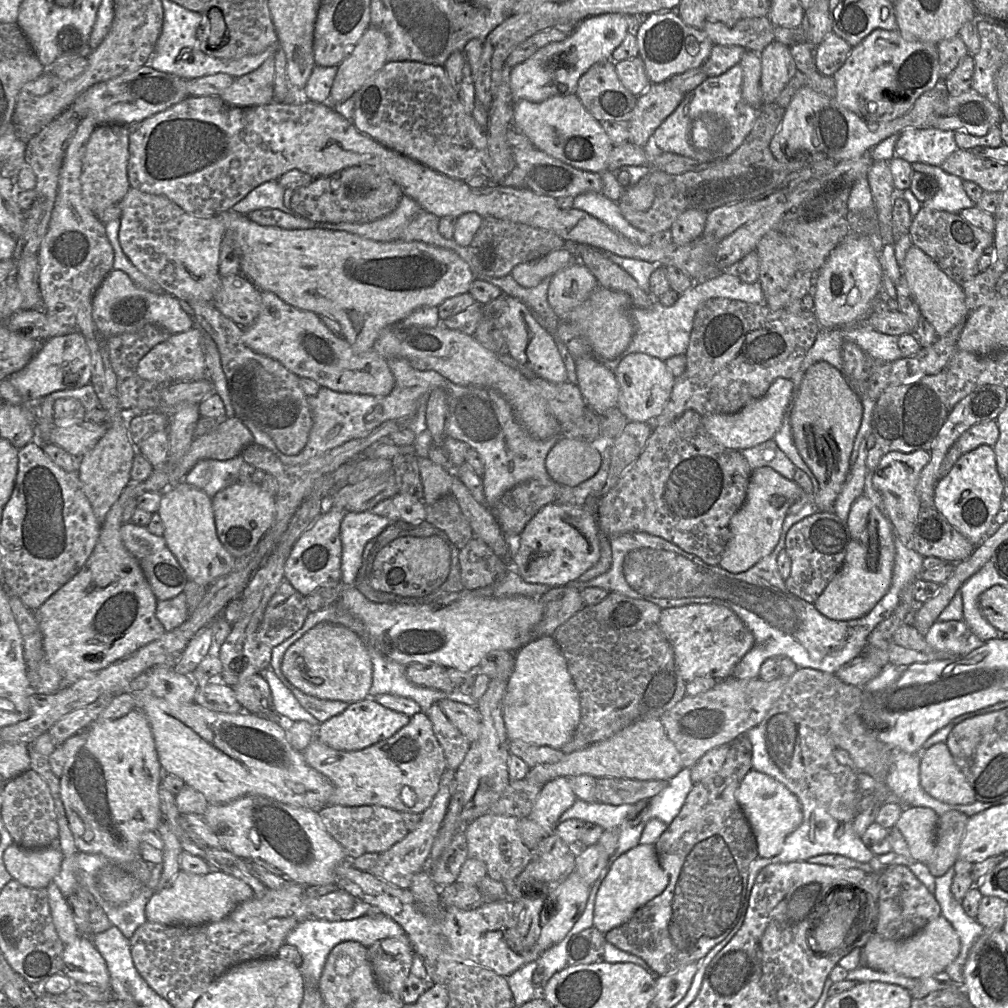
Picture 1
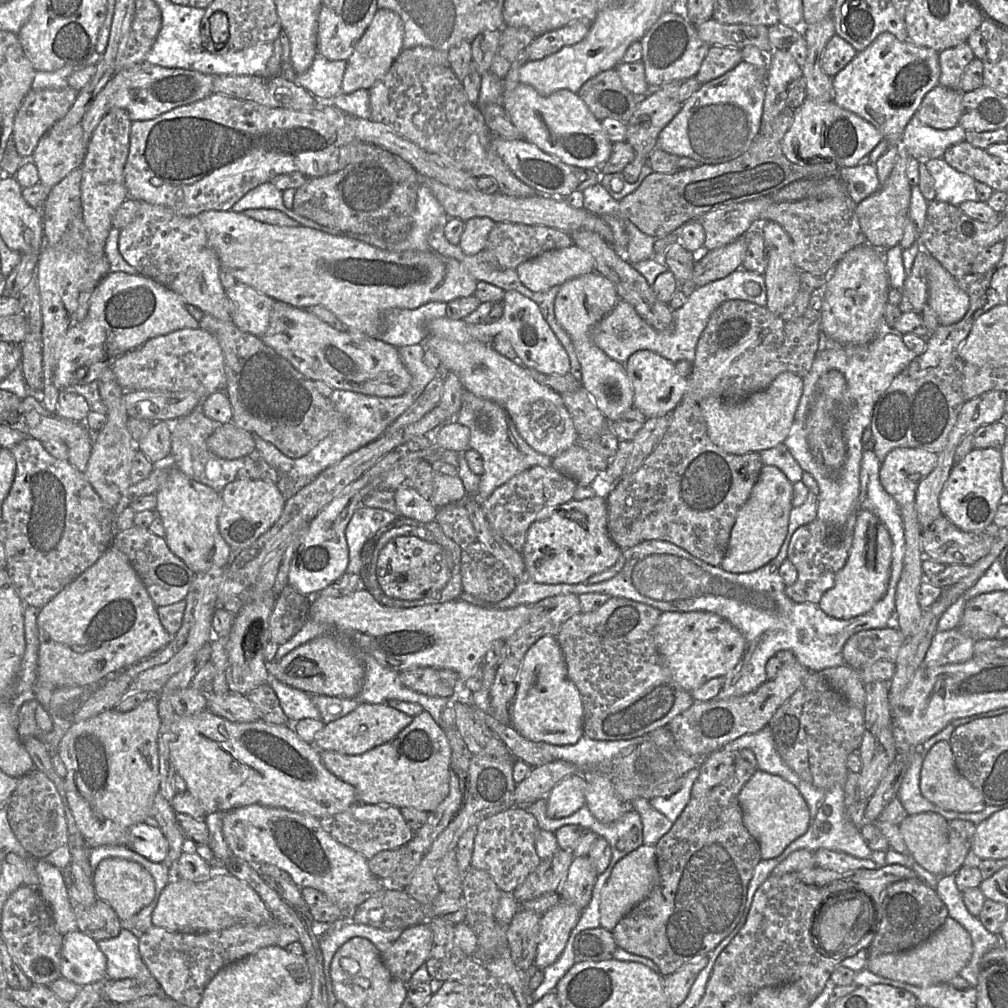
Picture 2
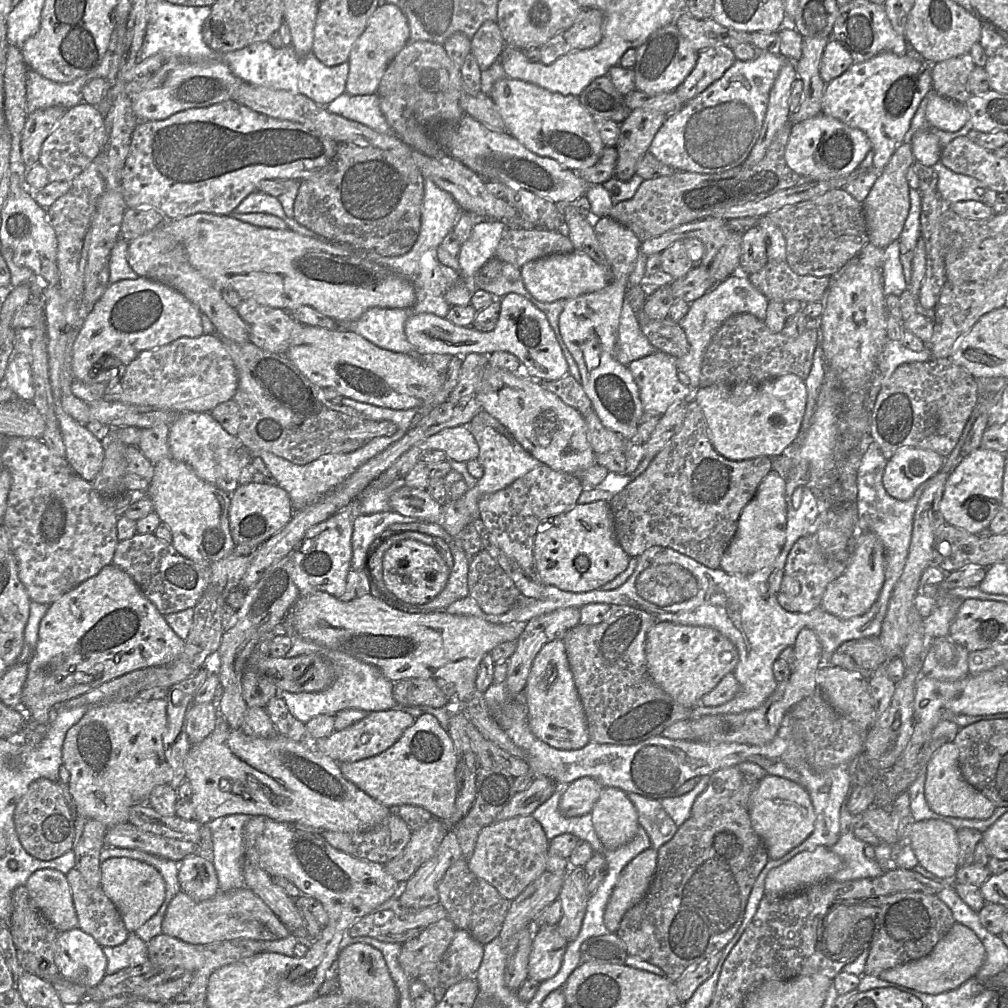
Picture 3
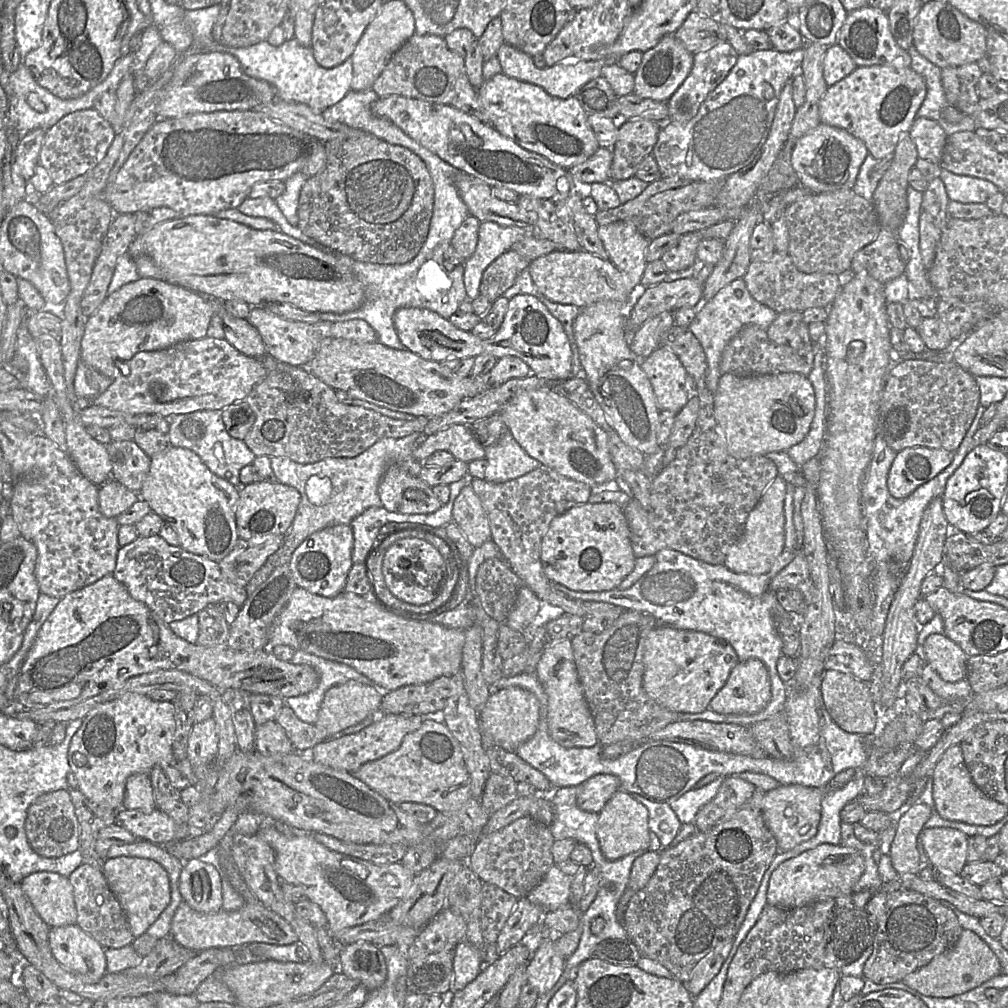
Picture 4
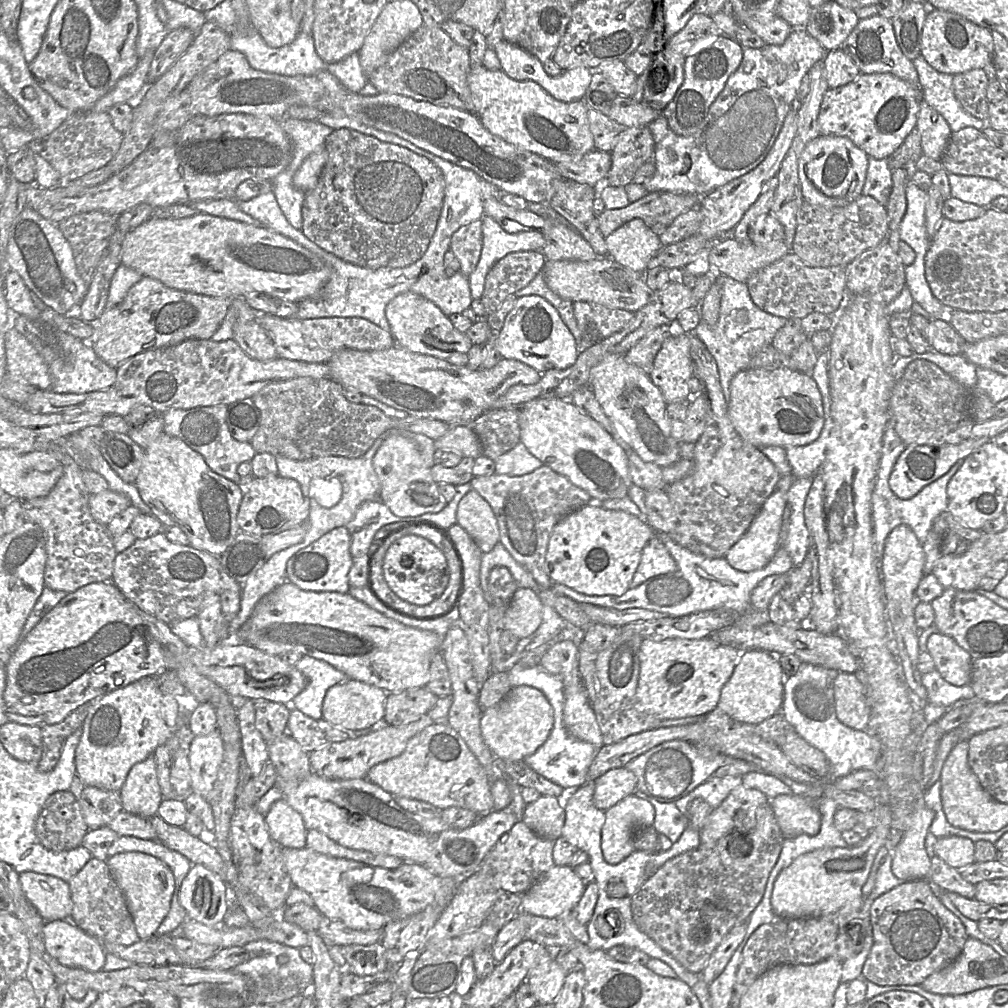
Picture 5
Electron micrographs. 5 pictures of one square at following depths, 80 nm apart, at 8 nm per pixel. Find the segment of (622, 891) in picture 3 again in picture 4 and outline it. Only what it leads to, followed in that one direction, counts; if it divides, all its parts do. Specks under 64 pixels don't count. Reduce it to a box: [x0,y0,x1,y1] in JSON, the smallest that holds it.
[617,851,659,922]

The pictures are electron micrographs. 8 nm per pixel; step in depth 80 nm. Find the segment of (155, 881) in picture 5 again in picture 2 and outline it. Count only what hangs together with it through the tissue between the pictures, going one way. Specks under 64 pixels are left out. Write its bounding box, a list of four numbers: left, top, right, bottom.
[94,858,155,921]

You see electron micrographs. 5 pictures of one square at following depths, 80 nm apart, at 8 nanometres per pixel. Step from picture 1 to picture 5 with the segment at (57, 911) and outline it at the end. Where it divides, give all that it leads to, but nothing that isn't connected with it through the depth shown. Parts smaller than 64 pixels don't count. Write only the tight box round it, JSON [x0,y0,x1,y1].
[19,872,73,921]

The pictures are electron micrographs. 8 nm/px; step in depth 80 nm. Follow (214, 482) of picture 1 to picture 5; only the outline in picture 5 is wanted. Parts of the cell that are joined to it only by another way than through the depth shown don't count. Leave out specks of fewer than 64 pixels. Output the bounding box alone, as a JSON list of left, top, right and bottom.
[161,405,256,484]

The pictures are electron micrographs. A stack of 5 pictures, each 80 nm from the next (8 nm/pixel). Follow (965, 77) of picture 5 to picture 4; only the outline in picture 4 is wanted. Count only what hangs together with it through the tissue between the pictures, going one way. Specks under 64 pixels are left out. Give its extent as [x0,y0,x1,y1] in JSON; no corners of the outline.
[941,63,981,118]

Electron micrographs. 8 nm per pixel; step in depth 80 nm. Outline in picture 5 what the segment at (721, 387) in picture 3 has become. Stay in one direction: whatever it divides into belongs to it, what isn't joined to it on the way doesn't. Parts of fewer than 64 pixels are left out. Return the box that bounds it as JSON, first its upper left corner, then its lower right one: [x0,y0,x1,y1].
[727,367,824,449]

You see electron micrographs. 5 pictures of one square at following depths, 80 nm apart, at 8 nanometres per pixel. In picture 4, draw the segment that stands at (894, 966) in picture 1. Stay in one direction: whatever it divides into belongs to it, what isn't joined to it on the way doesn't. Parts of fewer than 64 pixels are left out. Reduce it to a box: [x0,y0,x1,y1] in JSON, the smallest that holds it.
[901,929,1001,998]

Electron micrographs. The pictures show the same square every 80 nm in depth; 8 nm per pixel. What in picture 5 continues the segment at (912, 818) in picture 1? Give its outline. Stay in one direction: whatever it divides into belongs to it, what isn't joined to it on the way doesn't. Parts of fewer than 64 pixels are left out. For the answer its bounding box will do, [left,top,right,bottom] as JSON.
[934,836,975,870]

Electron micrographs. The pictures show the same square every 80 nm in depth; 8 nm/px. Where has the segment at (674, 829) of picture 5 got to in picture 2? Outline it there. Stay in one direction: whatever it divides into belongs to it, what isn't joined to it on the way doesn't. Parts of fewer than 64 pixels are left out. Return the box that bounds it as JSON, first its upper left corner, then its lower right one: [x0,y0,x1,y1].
[629,798,673,846]

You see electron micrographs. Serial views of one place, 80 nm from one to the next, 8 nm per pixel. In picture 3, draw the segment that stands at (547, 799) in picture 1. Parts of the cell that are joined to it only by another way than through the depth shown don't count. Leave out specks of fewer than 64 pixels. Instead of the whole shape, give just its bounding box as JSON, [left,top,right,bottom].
[559,777,603,817]

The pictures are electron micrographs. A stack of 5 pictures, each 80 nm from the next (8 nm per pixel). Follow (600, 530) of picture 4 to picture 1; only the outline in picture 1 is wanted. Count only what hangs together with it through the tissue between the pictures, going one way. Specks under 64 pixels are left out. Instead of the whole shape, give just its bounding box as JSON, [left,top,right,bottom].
[510,503,600,588]

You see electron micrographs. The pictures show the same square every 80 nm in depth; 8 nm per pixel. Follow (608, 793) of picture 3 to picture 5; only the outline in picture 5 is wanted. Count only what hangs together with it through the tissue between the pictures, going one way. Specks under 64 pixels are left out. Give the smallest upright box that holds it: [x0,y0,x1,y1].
[601,795,655,865]

